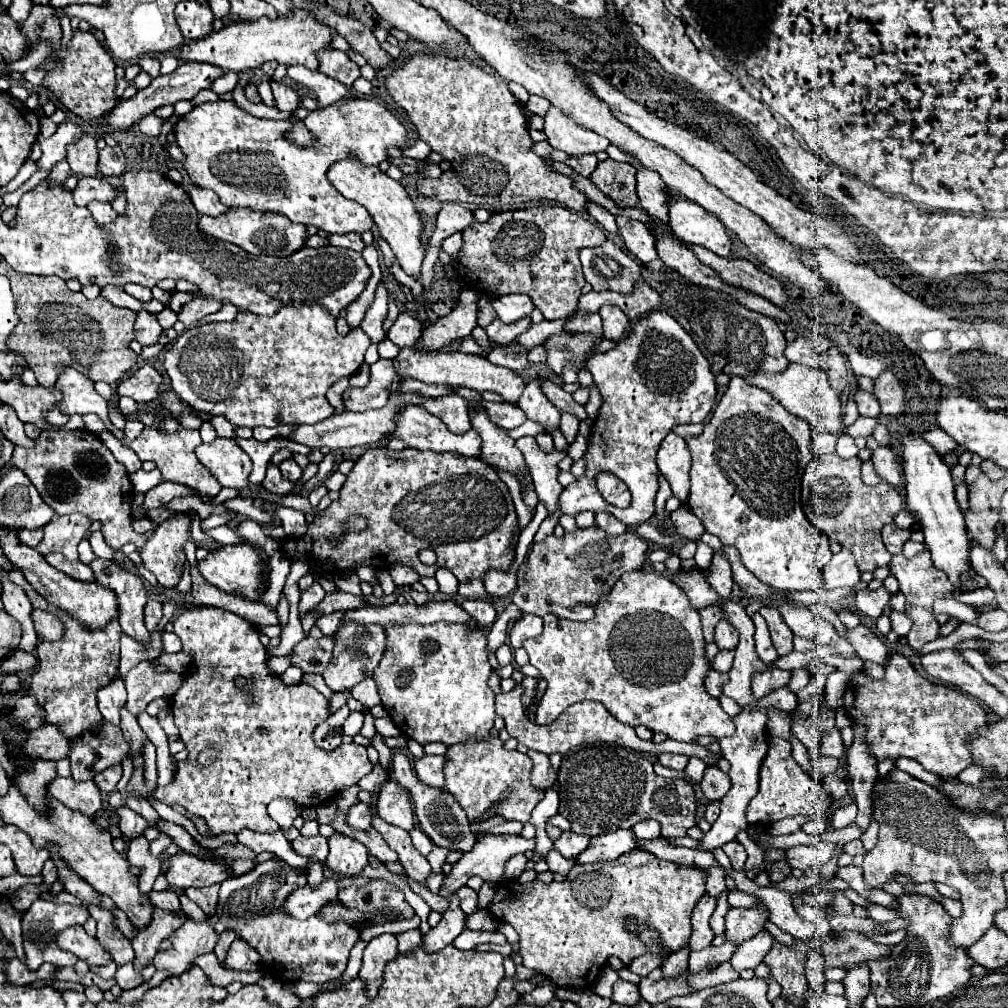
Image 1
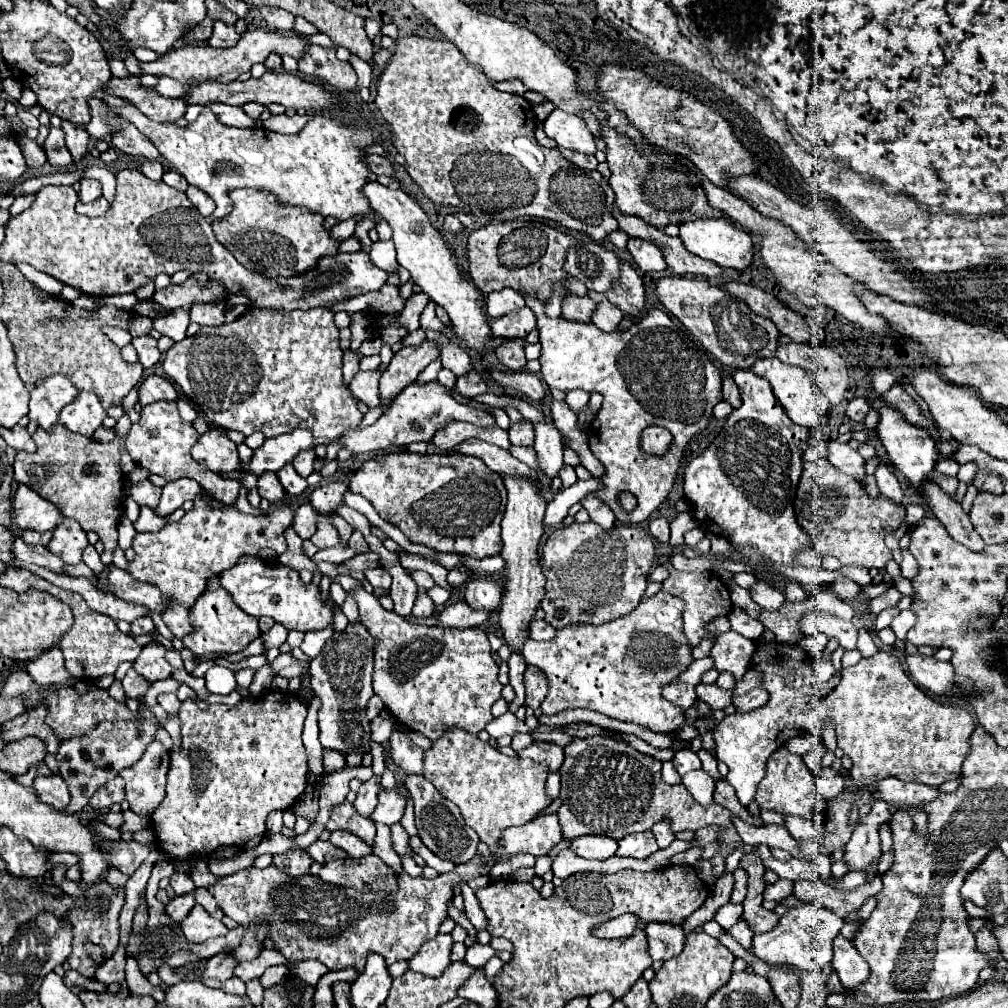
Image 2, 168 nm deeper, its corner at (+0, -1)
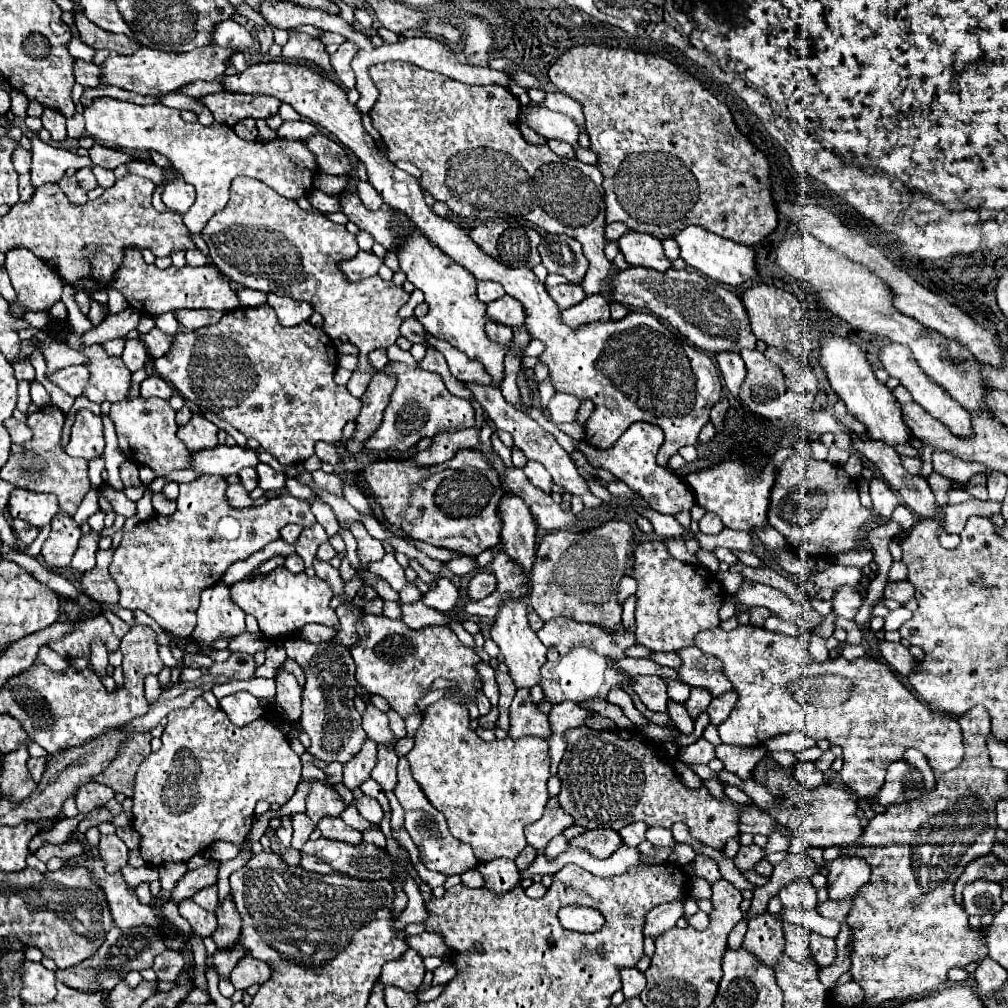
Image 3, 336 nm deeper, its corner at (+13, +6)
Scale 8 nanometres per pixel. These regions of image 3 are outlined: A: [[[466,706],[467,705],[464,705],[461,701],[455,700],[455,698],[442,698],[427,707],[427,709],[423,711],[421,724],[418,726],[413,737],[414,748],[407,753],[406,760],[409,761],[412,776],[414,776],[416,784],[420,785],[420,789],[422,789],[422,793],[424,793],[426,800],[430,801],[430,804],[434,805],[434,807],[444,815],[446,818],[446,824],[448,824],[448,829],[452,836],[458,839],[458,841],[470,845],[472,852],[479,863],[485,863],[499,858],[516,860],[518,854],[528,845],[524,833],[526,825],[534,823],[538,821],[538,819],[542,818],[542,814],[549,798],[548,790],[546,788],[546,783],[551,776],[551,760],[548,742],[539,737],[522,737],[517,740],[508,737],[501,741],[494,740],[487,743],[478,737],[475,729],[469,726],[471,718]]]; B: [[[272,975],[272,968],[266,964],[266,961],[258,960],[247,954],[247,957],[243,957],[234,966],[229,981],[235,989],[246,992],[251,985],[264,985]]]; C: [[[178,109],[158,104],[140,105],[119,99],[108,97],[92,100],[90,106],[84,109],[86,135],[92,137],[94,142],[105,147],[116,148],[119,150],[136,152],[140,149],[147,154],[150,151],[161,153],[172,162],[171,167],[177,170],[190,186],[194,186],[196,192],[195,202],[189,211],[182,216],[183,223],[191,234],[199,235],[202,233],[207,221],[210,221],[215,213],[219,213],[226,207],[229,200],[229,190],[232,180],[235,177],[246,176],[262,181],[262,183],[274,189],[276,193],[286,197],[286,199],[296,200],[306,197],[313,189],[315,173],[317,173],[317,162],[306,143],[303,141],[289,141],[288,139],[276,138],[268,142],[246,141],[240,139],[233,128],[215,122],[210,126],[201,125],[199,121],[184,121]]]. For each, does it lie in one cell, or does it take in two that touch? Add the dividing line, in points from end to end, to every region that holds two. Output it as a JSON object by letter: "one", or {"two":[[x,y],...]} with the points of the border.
{"A":"one","B":"one","C":"one"}

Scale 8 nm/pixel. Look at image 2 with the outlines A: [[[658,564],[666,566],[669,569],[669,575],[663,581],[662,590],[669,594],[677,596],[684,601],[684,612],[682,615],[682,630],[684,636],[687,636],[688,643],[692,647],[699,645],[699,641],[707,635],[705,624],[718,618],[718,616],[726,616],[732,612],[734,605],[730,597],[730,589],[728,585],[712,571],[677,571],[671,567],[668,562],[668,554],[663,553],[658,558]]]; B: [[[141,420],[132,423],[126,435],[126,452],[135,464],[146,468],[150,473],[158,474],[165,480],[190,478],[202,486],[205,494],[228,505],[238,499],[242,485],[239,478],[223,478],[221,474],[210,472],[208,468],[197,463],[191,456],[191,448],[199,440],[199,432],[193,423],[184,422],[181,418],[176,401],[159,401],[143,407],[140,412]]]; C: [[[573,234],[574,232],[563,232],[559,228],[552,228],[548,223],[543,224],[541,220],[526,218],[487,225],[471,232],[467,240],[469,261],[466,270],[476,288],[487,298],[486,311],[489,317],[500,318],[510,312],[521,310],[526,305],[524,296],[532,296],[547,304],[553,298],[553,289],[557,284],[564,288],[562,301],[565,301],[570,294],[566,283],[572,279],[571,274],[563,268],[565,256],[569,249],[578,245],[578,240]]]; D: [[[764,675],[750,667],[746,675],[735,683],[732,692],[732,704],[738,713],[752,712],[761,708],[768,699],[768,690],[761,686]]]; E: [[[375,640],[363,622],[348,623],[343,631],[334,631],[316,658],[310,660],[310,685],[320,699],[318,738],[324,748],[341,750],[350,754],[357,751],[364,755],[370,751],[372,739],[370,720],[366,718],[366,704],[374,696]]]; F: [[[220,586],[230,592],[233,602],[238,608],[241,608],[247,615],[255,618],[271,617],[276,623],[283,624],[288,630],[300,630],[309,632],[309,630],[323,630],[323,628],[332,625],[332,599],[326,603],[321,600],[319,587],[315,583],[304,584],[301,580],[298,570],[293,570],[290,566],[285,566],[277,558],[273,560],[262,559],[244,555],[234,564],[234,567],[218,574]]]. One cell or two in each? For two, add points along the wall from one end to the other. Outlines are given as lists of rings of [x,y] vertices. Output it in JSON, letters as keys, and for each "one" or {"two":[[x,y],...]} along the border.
{"A":"one","B":"one","C":{"two":[[485,295],[491,291],[508,286],[523,296]]},"D":"one","E":"one","F":"one"}

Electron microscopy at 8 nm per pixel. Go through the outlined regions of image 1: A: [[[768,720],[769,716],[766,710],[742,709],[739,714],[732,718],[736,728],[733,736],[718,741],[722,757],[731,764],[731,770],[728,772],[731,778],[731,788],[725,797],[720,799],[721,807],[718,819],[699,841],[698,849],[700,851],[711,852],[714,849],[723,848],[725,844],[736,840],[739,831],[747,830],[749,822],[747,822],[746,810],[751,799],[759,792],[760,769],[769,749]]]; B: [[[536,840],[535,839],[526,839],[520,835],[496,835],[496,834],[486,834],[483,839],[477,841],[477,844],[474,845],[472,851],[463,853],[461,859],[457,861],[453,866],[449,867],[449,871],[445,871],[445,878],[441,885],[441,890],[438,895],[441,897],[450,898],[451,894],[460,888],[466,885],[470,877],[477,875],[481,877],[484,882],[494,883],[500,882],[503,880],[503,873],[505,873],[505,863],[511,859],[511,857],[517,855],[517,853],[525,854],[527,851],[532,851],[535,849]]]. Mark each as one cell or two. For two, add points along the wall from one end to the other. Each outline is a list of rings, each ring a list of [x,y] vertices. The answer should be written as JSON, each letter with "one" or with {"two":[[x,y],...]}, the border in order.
{"A":"one","B":"one"}

